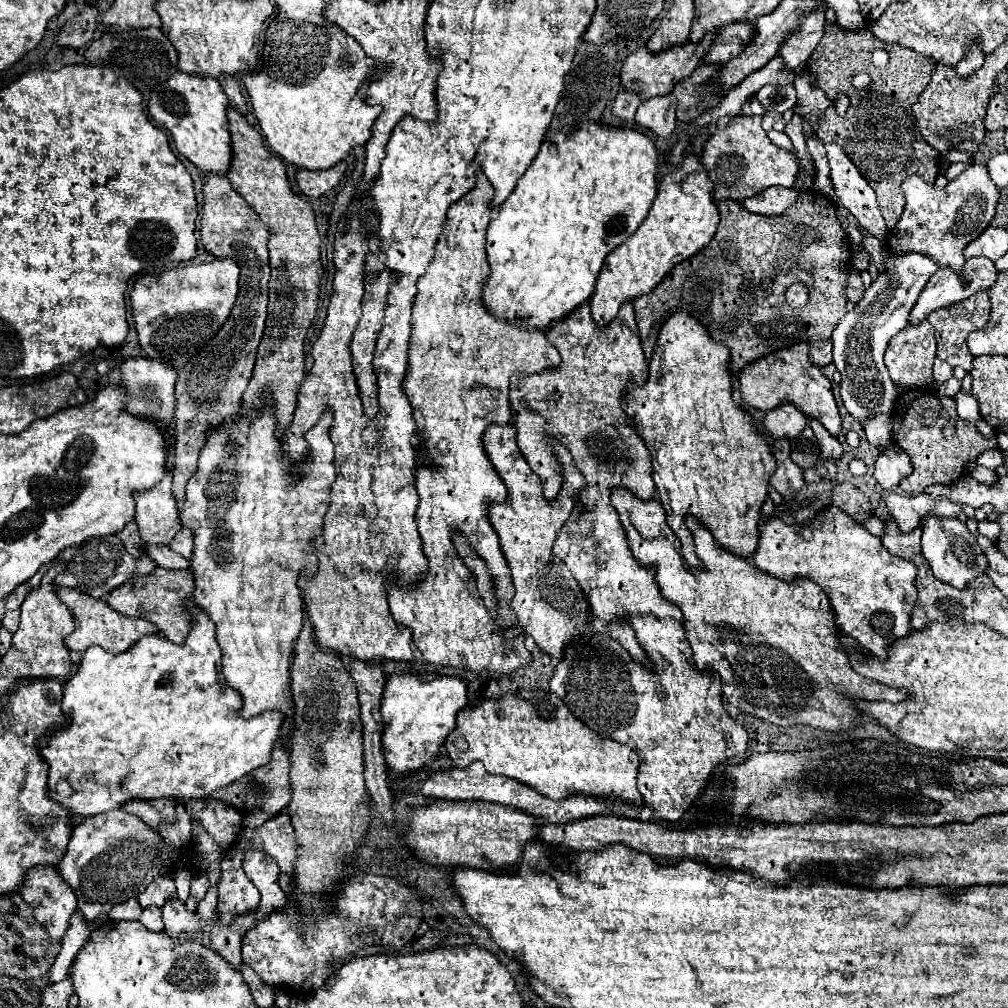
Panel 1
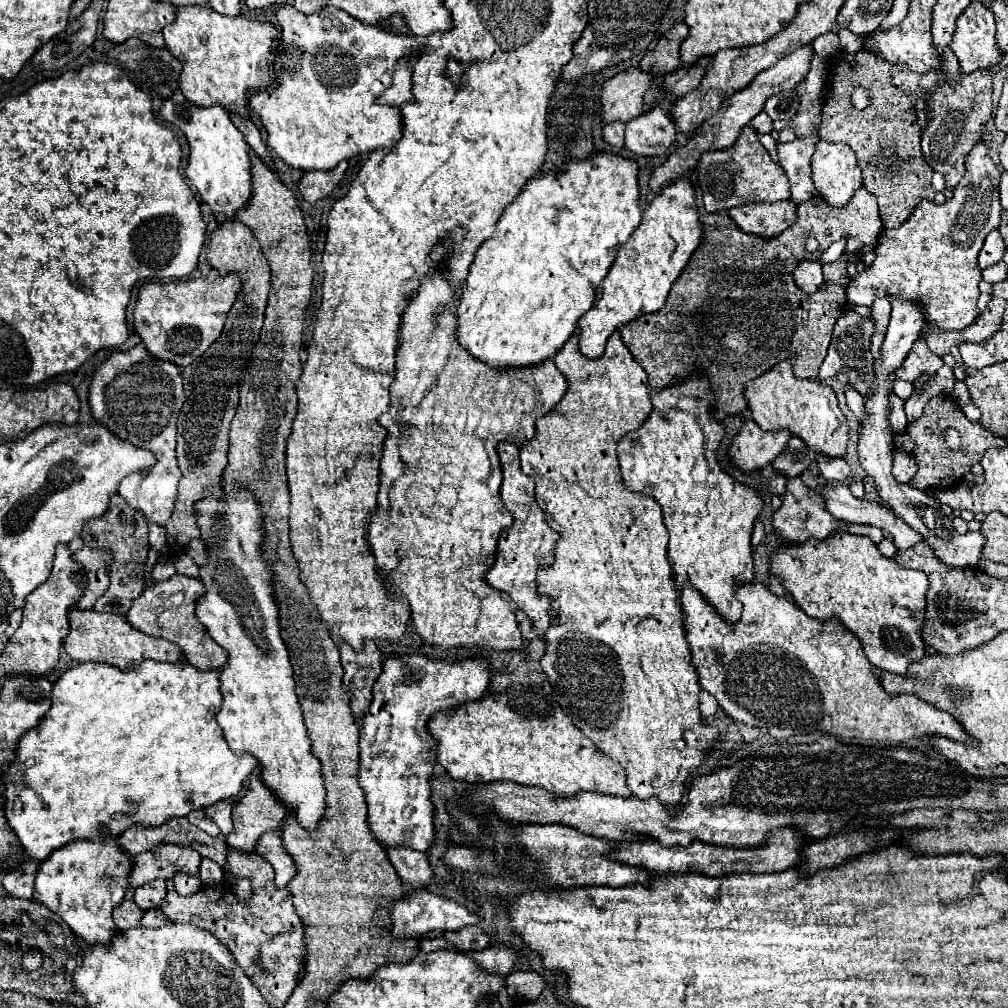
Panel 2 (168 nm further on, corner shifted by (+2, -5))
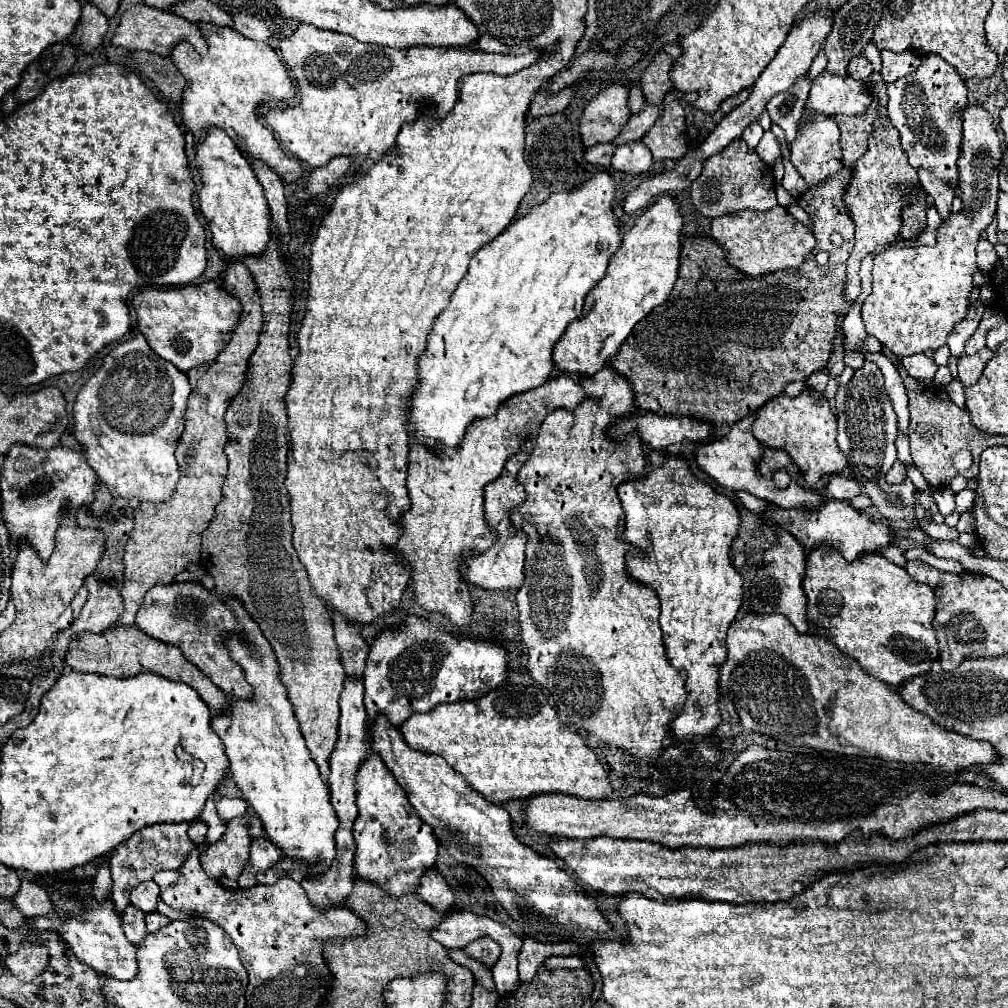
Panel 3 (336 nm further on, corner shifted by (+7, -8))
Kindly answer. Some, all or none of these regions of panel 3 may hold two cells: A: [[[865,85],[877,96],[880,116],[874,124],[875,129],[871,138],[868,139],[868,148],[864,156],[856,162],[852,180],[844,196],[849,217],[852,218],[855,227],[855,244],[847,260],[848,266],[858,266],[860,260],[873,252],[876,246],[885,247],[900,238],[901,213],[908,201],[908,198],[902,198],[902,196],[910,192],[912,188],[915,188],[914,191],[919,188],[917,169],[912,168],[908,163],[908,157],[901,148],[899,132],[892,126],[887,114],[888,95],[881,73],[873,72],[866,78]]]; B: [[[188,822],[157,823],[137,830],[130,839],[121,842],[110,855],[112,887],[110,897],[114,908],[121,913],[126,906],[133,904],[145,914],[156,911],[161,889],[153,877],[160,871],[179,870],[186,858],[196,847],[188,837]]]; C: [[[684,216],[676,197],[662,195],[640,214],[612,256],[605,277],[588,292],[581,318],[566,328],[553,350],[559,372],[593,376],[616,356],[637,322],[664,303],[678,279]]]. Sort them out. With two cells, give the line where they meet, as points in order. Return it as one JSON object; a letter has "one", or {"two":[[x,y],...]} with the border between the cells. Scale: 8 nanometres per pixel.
{"A":"one","B":{"two":[[152,879],[141,881],[129,893],[130,903]]},"C":"one"}

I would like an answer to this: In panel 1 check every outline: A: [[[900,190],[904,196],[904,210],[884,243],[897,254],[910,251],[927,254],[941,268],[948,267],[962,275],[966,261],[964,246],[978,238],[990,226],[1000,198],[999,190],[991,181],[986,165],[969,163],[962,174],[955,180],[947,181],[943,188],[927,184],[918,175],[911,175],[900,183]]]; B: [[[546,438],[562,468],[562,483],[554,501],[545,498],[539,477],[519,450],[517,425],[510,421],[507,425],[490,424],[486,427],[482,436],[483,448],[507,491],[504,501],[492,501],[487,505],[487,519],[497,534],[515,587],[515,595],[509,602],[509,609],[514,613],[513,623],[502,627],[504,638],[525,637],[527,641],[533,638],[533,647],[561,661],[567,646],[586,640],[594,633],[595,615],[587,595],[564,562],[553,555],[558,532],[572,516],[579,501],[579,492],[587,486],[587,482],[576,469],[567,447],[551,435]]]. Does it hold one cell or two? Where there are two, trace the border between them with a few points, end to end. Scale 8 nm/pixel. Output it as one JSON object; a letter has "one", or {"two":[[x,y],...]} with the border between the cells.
{"A":"one","B":"one"}

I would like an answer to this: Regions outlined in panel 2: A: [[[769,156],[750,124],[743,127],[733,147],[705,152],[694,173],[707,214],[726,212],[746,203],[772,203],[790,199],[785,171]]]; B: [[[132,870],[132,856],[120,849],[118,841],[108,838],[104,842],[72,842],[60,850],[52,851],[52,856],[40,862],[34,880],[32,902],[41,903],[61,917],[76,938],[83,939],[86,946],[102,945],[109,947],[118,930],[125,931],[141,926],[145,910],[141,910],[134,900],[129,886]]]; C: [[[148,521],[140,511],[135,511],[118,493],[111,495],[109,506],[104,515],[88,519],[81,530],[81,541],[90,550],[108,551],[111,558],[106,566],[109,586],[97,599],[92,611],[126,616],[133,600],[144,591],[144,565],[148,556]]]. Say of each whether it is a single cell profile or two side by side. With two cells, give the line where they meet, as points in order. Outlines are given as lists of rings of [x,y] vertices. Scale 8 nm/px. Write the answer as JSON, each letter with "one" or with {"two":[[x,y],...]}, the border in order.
{"A":"one","B":{"two":[[130,891],[124,895],[121,902],[111,913],[118,929]]},"C":"one"}

